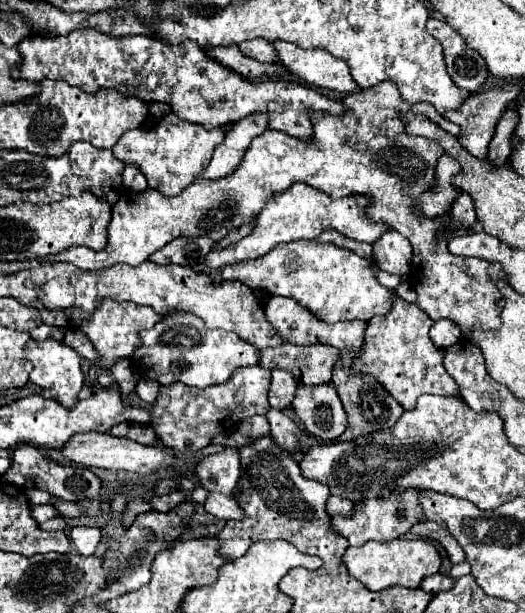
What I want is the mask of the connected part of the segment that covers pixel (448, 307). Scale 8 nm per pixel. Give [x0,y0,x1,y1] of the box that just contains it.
[43,82,505,336]

